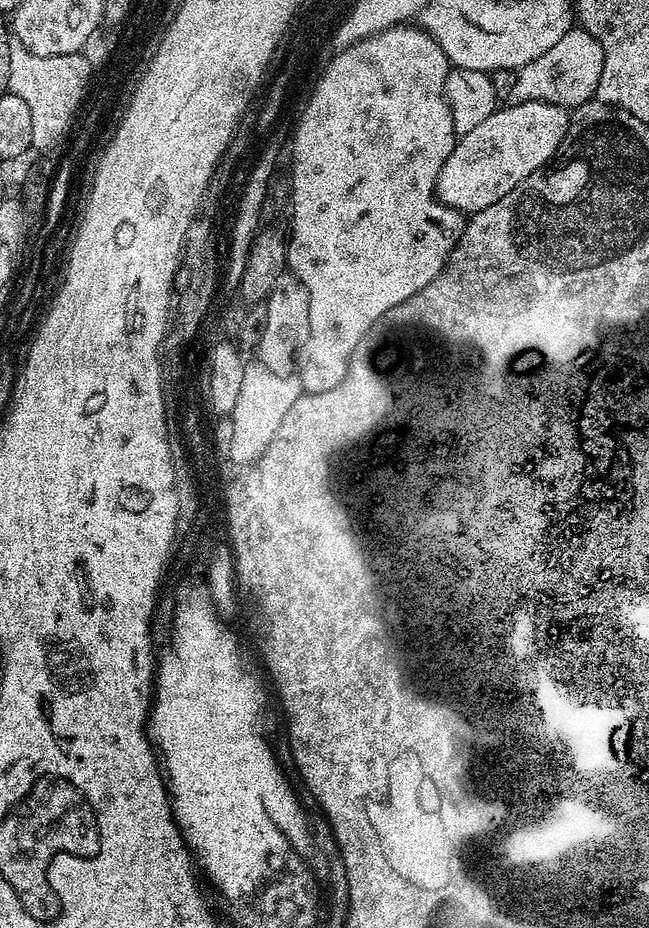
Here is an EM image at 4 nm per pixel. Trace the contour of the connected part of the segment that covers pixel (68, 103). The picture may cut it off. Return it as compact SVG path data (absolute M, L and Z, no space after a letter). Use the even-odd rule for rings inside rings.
M13 39L10 46L10 82L8 91L19 96L27 103L35 127L42 133L49 132L54 139L60 140L68 132L80 103L85 102L86 95L81 91L92 80L94 64L87 60L84 52L74 54L34 54L22 46L22 42Z

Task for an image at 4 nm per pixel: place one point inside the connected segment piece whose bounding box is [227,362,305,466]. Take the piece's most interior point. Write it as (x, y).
(265, 398)

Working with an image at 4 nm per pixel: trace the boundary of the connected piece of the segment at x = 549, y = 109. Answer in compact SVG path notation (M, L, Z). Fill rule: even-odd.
M521 100L497 107L486 122L457 139L450 158L446 158L438 174L436 195L462 214L481 212L486 206L494 206L498 198L506 198L518 182L555 157L562 138L568 133L569 123L569 109L541 100Z

